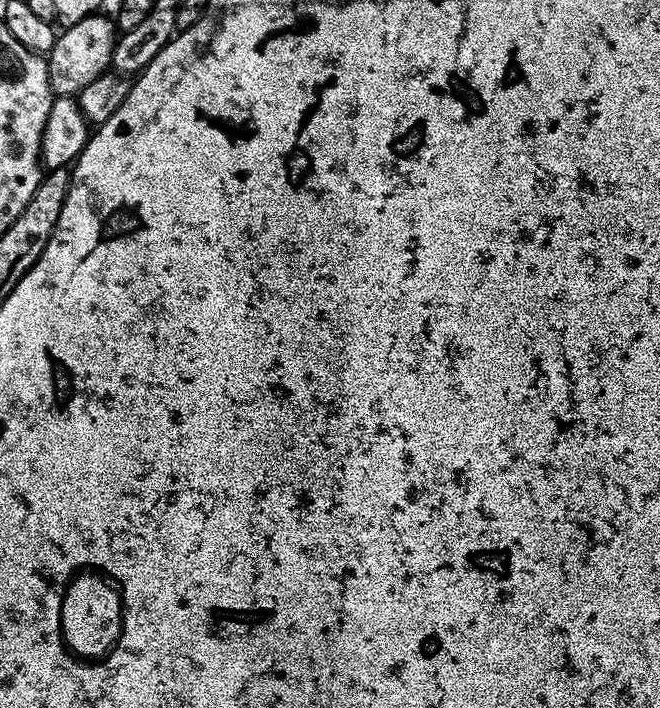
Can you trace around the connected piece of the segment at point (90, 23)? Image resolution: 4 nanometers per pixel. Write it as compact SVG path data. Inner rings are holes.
M100 15L87 16L82 18L82 22L74 22L74 26L63 29L57 35L51 52L47 53L48 77L56 96L79 97L80 92L94 82L94 78L109 71L118 29L109 17L107 20Z

